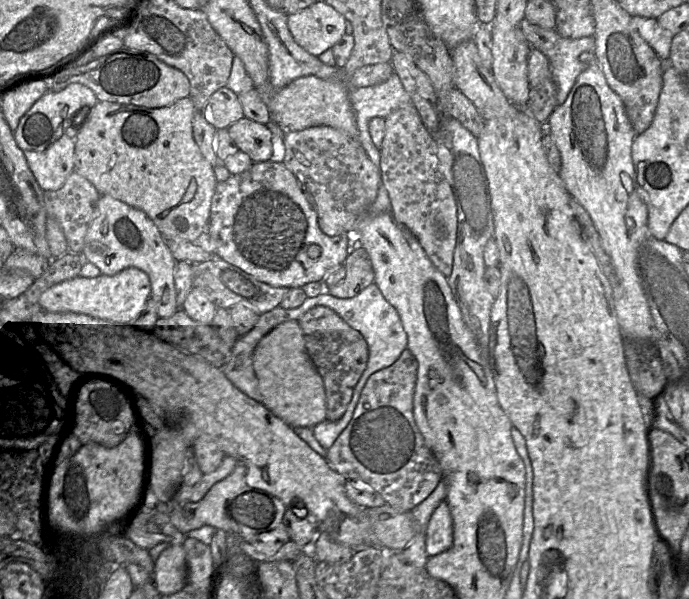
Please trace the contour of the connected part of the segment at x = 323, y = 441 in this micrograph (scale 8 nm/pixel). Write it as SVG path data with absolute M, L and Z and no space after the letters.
M360 377L359 381L354 387L352 399L349 402L343 416L337 421L324 420L312 428L314 437L324 449L329 449L330 446L333 445L337 437L349 424L360 398L361 391L365 386L365 382L367 382L367 379L361 378L362 377Z

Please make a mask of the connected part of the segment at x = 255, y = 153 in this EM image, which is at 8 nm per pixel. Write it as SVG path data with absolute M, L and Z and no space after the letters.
M243 117L227 131L238 149L254 163L272 161L274 158L273 135L267 125Z

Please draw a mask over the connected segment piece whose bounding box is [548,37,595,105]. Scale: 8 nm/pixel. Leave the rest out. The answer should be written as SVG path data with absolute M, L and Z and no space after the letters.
M559 37L548 56L552 80L557 89L557 104L562 105L578 75L587 68L579 60L583 52L594 52L594 37L570 39Z

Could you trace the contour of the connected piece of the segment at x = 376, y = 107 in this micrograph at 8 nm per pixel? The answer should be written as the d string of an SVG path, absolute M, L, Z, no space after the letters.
M395 71L382 84L350 88L349 99L356 116L359 142L370 160L378 167L380 165L380 153L370 136L370 120L374 117L386 119L393 111L412 105L413 102Z

